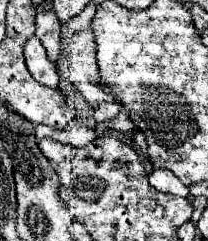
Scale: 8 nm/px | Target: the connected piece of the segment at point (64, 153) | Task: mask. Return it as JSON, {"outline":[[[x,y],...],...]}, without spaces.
{"outline":[[[40,139],[40,141],[38,141],[38,147],[40,147],[40,151],[42,151],[52,163],[60,163],[60,161],[64,161],[66,157],[72,155],[72,147],[70,147],[70,145],[64,145],[64,143],[54,141],[54,139]]]}

